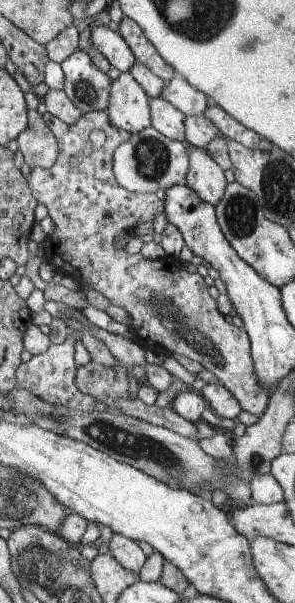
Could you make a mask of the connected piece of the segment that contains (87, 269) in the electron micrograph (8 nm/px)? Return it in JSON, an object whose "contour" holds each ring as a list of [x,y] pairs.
{"contour":[[[107,110],[85,112],[73,125],[67,125],[49,112],[45,112],[42,118],[58,143],[55,165],[49,169],[31,168],[28,175],[32,193],[39,203],[47,207],[48,215],[55,224],[53,232],[42,241],[45,258],[57,273],[72,276],[79,286],[93,287],[111,304],[125,309],[131,317],[135,341],[142,348],[147,349],[150,343],[157,343],[165,351],[172,353],[172,356],[184,355],[200,362],[235,396],[243,411],[249,411],[251,415],[260,418],[267,409],[270,395],[269,391],[264,391],[263,385],[257,383],[248,333],[243,327],[239,328],[227,322],[225,316],[219,312],[216,299],[209,294],[207,277],[189,273],[184,263],[176,260],[148,260],[140,252],[128,255],[125,247],[115,247],[115,241],[119,237],[126,233],[132,234],[132,229],[151,217],[145,211],[163,213],[163,201],[155,193],[133,193],[123,189],[123,186],[115,181],[113,155],[119,145],[130,139],[131,133],[113,125]]]}

